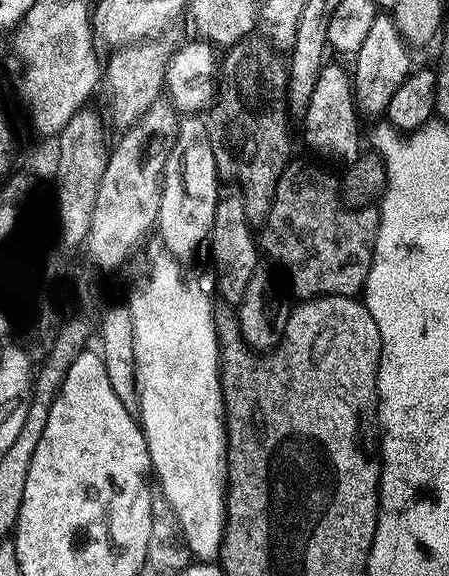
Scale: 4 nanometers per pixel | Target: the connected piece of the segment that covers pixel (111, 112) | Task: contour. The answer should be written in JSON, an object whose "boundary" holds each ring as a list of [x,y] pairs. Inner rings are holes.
{"boundary":[[[142,42],[140,44],[127,44],[118,48],[112,53],[113,57],[104,61],[103,68],[103,92],[105,88],[105,112],[109,120],[118,130],[126,130],[132,127],[141,115],[148,110],[155,101],[162,95],[165,87],[165,62],[167,52],[157,45],[157,42]]]}

